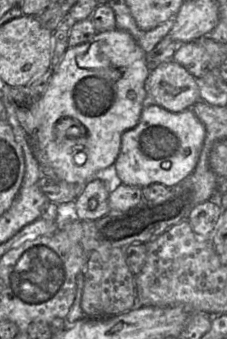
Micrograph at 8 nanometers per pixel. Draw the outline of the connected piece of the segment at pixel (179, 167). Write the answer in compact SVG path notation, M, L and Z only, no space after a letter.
M147 97L138 124L122 134L121 148L114 163L122 184L140 188L153 183L173 187L194 171L206 130L192 109L168 111Z

